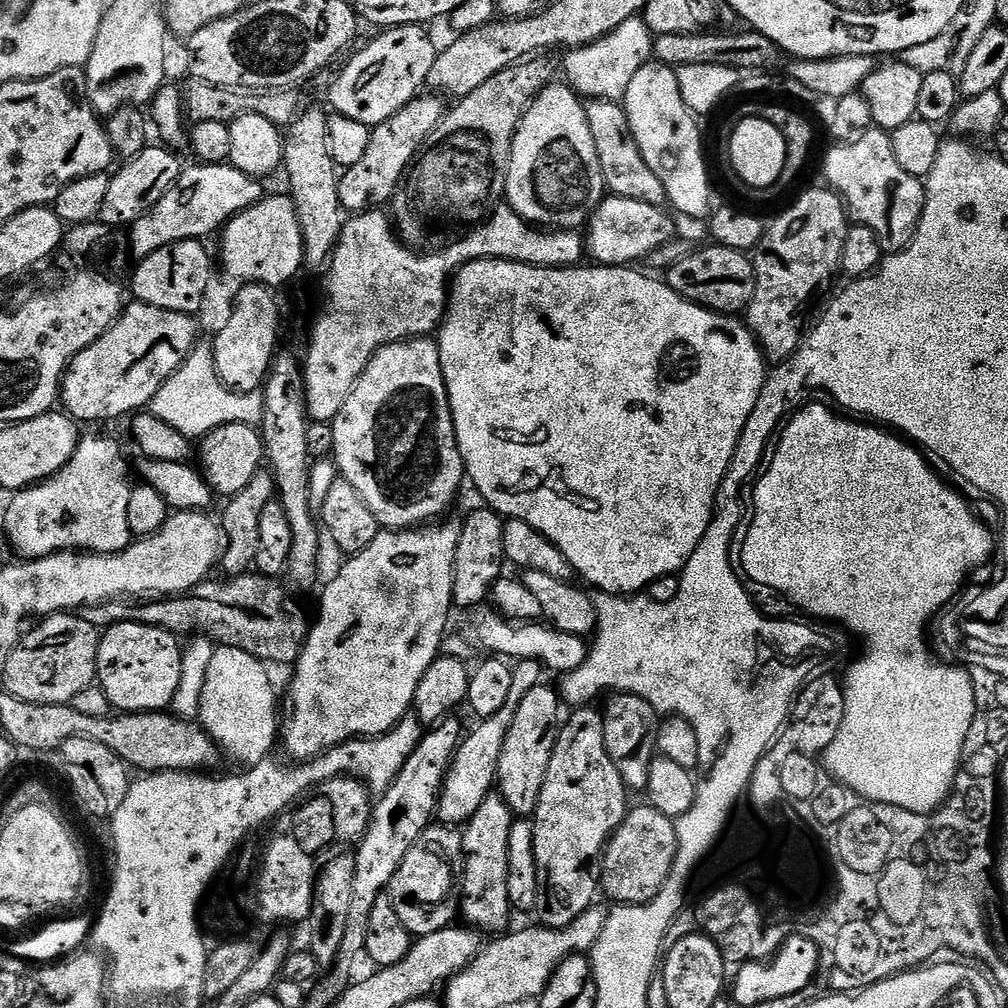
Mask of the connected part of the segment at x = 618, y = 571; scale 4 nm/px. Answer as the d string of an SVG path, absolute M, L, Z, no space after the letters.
M472 260L462 265L456 275L451 277L450 291L448 293L448 306L444 310L444 318L438 329L438 343L440 346L440 361L442 362L442 374L448 391L450 410L454 418L454 430L458 450L462 454L462 462L467 479L472 480L474 487L480 491L480 496L485 505L493 512L500 513L501 517L510 520L521 520L526 522L534 530L538 530L570 562L573 573L585 580L585 585L593 584L593 589L609 592L611 596L634 596L648 590L651 584L663 576L675 576L683 572L698 542L706 534L716 510L716 497L720 494L720 487L724 481L724 475L732 465L734 450L738 446L738 438L742 438L742 430L746 430L746 422L750 422L750 414L754 414L754 406L758 406L758 398L764 389L766 379L766 357L760 351L760 345L756 343L756 337L752 335L747 323L743 319L732 314L723 312L712 312L700 304L691 304L683 300L678 293L672 289L663 279L655 280L644 272L635 272L637 269L632 266L573 266L570 268L539 268L533 264L523 264L513 260Z

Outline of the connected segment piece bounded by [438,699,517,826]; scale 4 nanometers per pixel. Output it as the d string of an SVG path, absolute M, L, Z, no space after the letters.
M510 699L498 714L490 718L480 720L477 728L472 733L465 735L460 742L460 748L456 751L456 757L452 759L452 765L448 771L448 777L444 780L444 788L440 791L440 807L438 816L445 825L463 826L468 819L482 806L487 796L493 795L496 784L496 771L498 762L502 758L502 746L506 742L506 734L514 722L517 701Z

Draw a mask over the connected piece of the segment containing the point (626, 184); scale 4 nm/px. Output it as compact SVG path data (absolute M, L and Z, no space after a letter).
M589 99L586 104L590 134L594 134L594 146L598 150L598 162L602 162L605 189L613 196L630 198L634 202L646 202L655 208L668 204L668 195L654 170L646 166L642 150L632 140L628 115L623 103L615 100Z

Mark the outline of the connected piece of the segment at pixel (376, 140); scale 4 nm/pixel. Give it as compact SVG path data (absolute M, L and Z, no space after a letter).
M436 94L417 95L398 114L386 118L386 122L375 125L370 134L370 146L366 146L366 154L354 162L354 166L343 169L340 176L340 205L345 213L359 214L383 209L396 195L413 160L420 154L420 147L430 138L430 134L444 120L446 104Z

